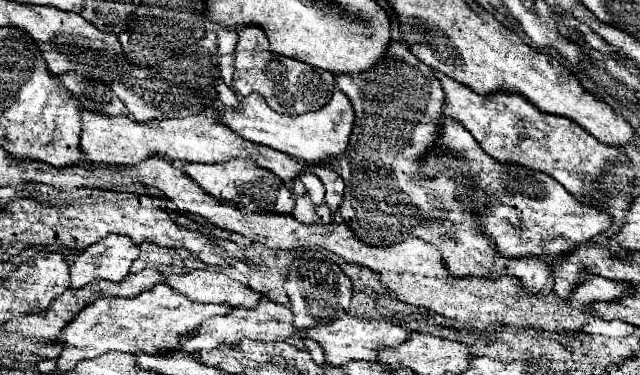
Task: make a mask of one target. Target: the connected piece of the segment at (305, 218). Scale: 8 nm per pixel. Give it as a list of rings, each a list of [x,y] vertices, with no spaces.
[[[304,195],[304,197],[296,199],[296,207],[292,211],[292,217],[296,217],[296,221],[300,221],[300,223],[330,223],[330,209],[326,205],[316,209],[312,205],[310,197]]]

